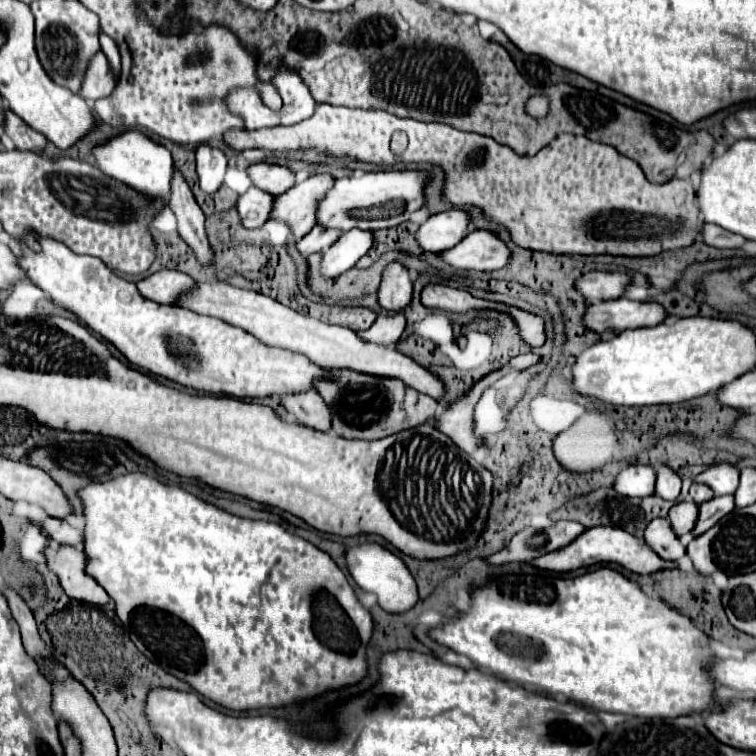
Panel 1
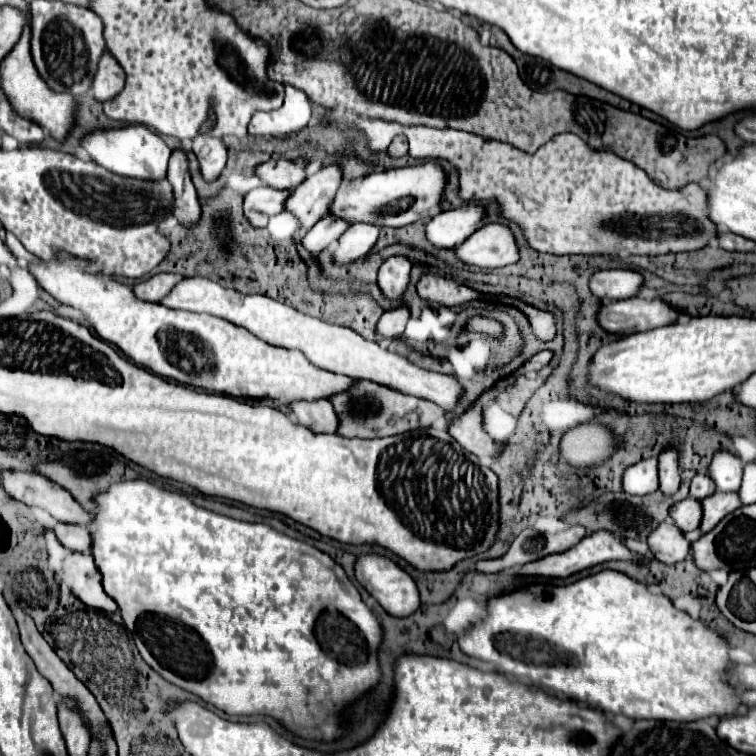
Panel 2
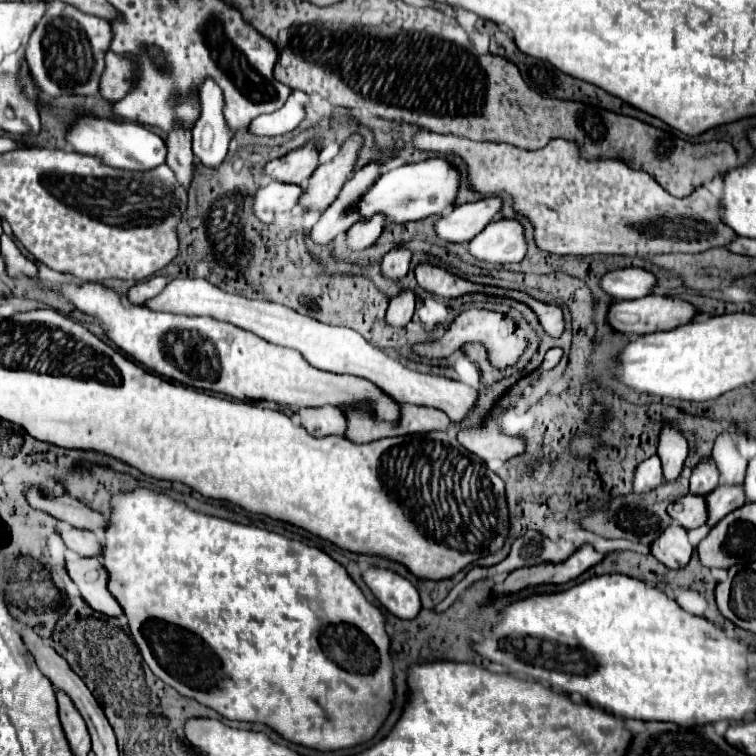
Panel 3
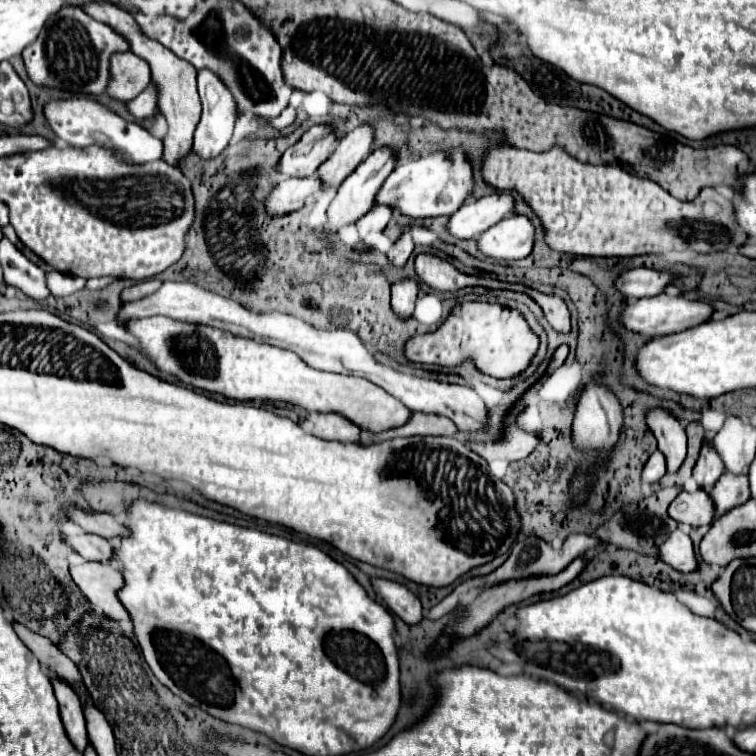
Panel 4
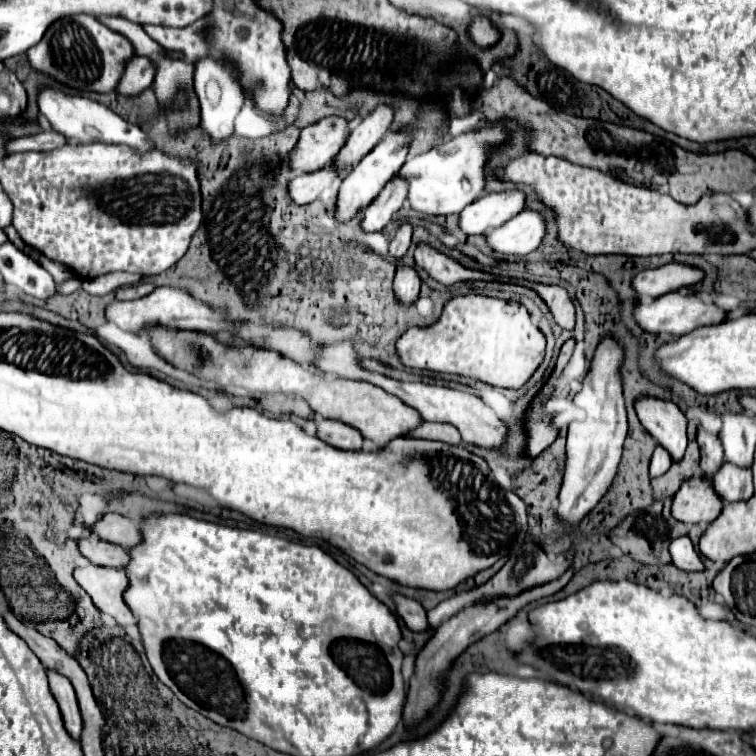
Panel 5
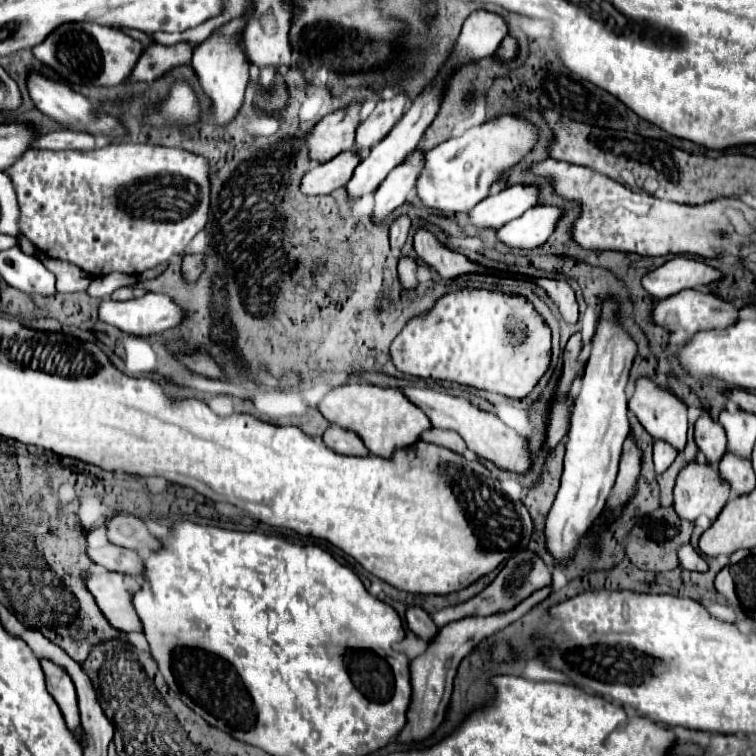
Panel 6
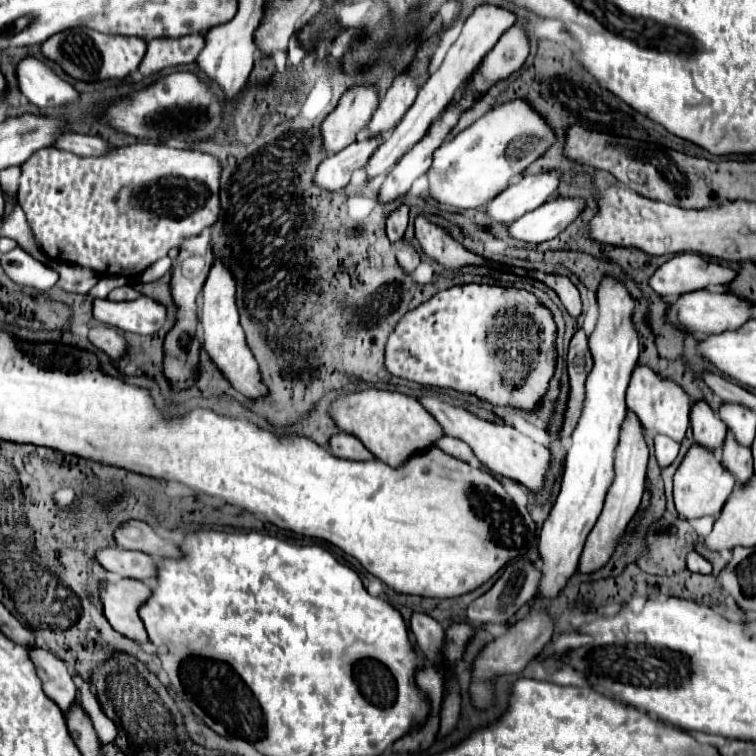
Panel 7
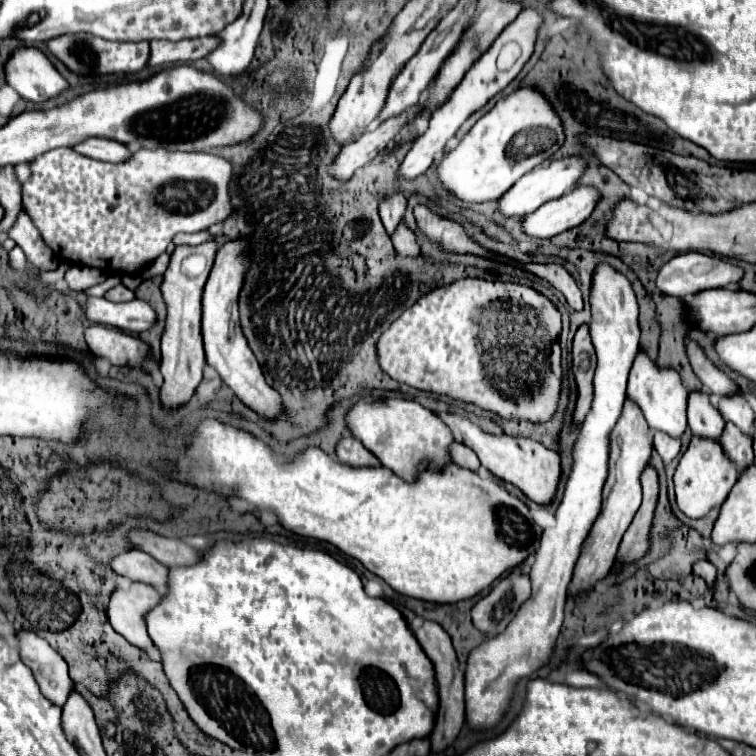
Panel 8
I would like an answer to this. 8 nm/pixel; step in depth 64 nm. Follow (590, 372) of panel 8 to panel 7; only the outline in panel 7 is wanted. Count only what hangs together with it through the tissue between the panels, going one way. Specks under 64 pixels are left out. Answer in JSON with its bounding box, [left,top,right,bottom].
[562,328,592,437]

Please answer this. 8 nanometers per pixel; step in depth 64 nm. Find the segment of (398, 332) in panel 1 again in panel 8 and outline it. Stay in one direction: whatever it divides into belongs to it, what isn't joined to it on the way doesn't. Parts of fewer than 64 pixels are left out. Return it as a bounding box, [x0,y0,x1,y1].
[392,220,420,256]

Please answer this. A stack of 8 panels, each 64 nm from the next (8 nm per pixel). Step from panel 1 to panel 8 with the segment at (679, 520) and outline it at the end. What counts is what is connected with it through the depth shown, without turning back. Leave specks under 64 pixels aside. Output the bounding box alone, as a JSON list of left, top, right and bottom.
[674,436,738,518]

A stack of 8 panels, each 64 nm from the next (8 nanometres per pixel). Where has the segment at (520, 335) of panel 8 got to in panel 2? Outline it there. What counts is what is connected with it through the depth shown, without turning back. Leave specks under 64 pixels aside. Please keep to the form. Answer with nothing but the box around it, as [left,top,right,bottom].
[466,316,502,338]

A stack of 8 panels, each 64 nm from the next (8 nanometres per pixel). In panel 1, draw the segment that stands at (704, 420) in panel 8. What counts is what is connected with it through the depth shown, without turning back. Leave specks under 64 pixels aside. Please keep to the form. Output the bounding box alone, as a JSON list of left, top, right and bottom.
[690,482,714,504]

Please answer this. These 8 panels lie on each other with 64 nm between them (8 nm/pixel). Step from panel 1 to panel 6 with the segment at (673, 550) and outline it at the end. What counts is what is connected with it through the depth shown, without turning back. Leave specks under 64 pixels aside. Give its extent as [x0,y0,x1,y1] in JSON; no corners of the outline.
[678,546,708,572]

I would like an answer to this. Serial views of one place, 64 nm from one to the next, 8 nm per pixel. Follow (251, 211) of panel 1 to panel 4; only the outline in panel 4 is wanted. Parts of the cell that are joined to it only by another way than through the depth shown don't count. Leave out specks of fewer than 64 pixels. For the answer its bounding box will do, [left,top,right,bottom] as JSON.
[268,176,322,216]

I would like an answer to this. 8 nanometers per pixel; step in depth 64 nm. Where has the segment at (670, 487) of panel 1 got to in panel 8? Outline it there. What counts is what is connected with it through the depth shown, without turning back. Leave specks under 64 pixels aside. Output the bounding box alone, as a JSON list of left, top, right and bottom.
[628,350,688,438]

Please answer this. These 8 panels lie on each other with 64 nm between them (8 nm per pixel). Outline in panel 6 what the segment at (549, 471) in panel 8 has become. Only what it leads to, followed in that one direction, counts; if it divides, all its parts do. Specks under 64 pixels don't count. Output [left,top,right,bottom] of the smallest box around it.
[402,386,534,474]

